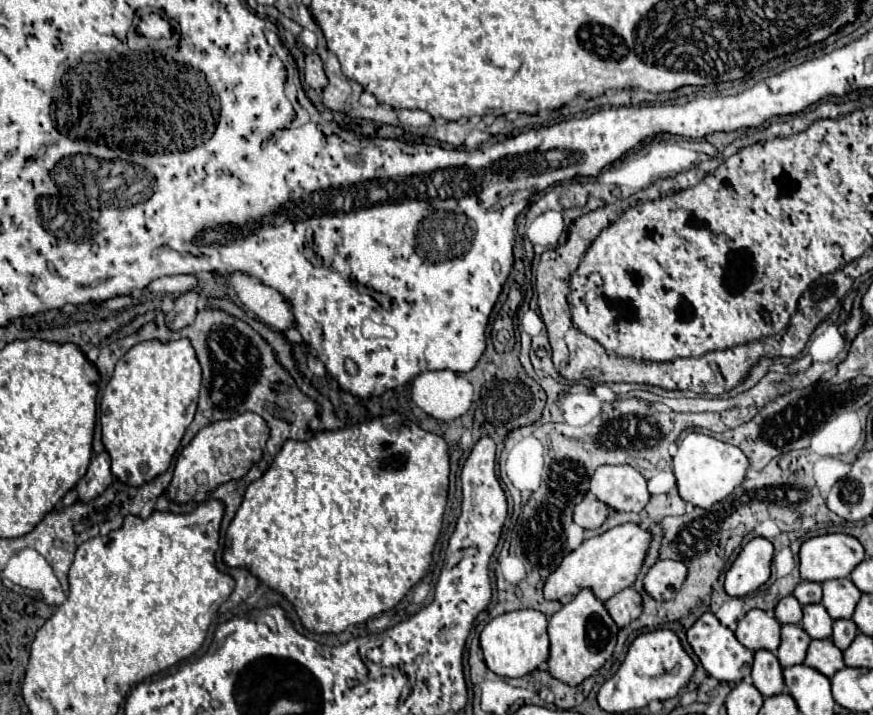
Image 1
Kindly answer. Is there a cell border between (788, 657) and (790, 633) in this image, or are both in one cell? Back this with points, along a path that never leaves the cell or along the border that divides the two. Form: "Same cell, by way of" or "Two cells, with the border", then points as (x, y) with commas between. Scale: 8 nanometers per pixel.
Same cell, by way of (788, 645)

